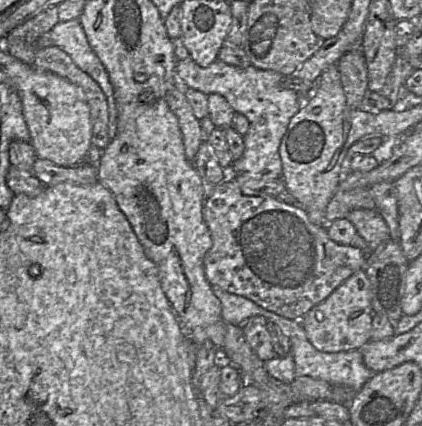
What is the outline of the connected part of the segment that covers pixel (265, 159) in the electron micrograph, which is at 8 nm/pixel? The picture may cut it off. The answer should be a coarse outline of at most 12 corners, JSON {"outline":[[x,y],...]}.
{"outline":[[176,63],[177,83],[223,96],[249,121],[234,173],[282,176],[279,147],[301,108],[278,72]]}

